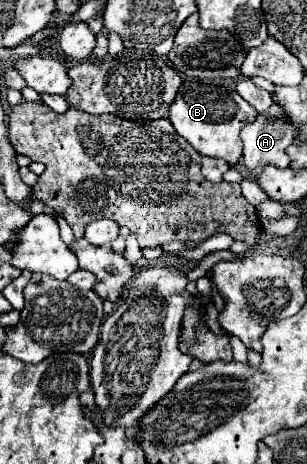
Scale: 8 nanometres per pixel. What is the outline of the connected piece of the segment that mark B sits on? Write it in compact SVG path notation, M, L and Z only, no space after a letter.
M186 79L170 105L168 119L174 125L176 133L184 137L200 155L220 157L230 165L238 163L242 157L240 129L256 119L256 109L244 101L236 91L228 91L218 85L206 85L196 79Z

